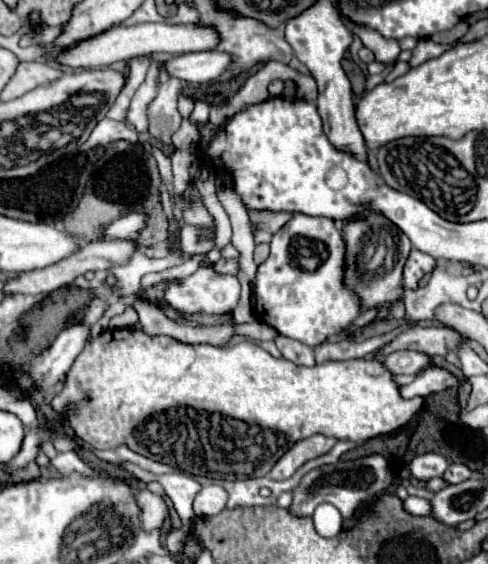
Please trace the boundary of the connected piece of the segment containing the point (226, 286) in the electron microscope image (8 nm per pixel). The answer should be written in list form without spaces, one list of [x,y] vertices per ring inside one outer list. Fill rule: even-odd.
[[[201,267],[201,271],[195,271],[189,277],[183,279],[175,279],[171,281],[165,291],[163,291],[163,299],[165,303],[175,309],[177,313],[187,313],[187,315],[195,315],[195,313],[207,313],[207,315],[225,315],[231,313],[239,301],[239,281],[235,275],[221,275],[215,273],[211,267]]]

